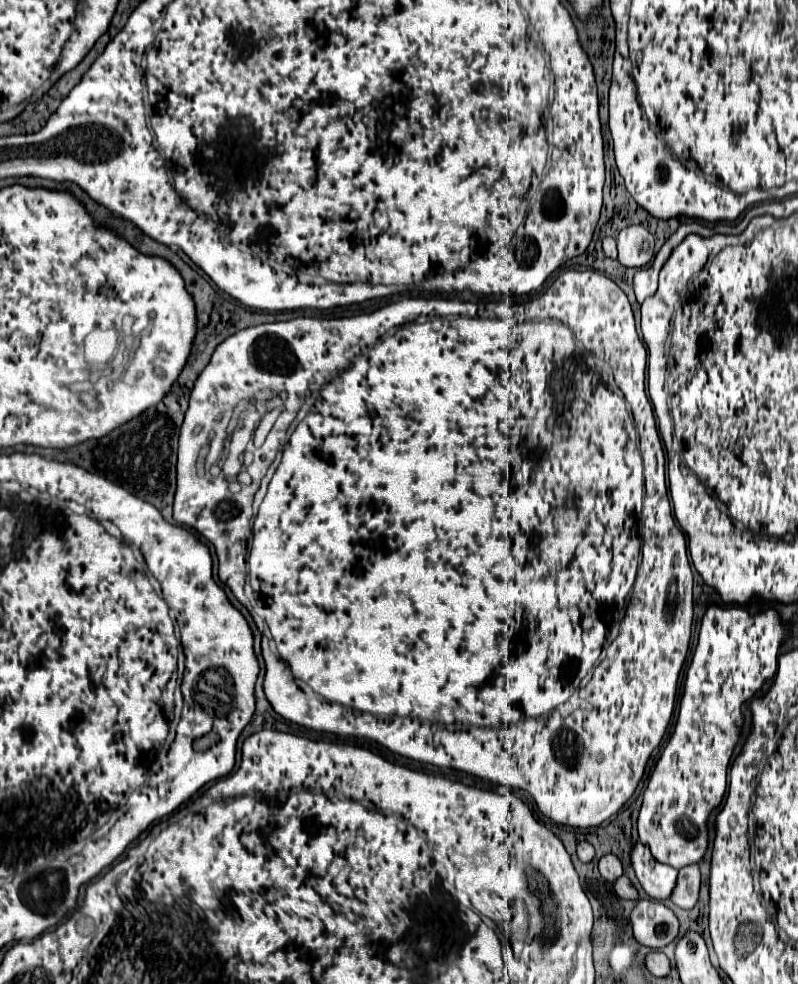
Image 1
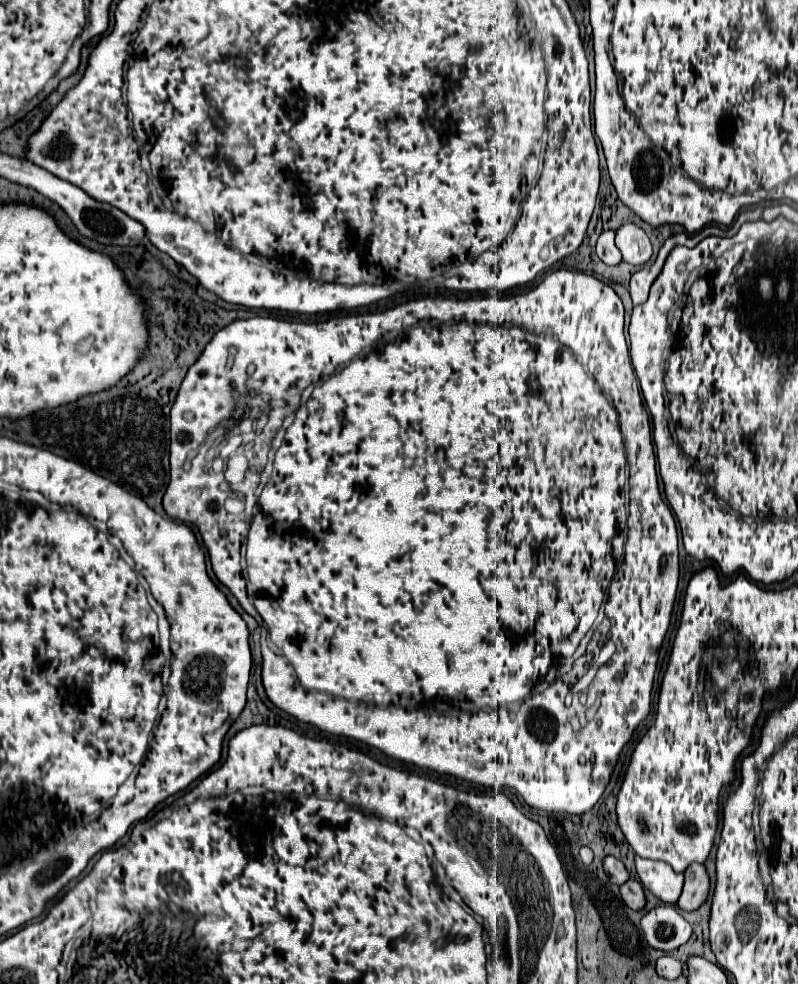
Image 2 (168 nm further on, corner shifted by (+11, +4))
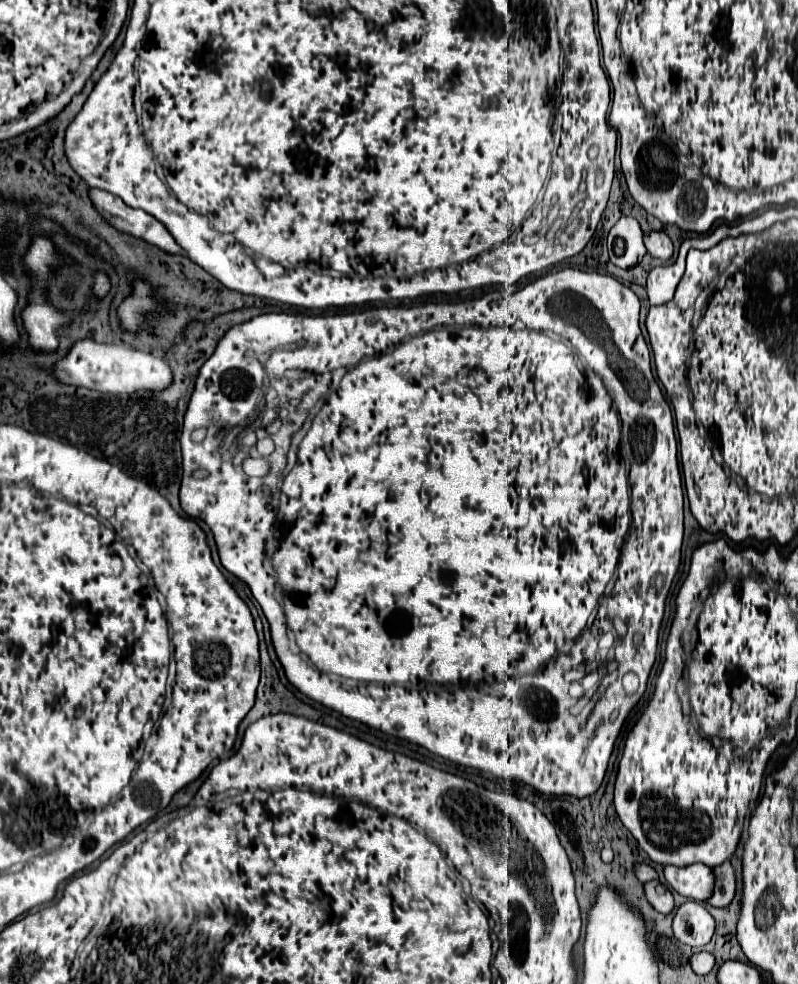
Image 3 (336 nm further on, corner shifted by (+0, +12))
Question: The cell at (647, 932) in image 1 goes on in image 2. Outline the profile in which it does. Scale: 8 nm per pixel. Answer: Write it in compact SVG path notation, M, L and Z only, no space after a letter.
M662 904L646 912L640 920L640 928L642 928L644 940L652 948L658 948L664 952L678 948L692 934L690 924L670 904Z

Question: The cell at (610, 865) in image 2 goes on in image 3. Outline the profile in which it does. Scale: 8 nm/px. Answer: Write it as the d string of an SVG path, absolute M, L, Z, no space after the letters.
M637 864L637 866L635 866L635 872L637 872L637 878L639 878L643 884L657 878L657 872L655 872L653 866L649 866L649 864Z

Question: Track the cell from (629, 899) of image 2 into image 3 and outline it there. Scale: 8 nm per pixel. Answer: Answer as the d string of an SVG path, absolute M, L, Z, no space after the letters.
M659 880L645 884L645 896L647 896L649 904L661 914L669 914L675 910L675 900L673 900L671 890L665 884L661 884Z

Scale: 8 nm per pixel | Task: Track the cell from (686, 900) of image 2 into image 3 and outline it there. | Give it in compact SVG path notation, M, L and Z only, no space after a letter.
M723 862L721 866L715 868L715 894L711 896L709 904L717 908L727 908L731 900L735 898L737 892L737 880L735 880L735 870L731 862Z

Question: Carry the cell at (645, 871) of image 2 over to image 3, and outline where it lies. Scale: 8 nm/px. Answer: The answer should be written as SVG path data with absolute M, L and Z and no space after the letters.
M691 864L687 868L665 866L665 878L675 892L679 892L685 898L693 898L697 902L709 900L715 888L713 868L705 864Z

